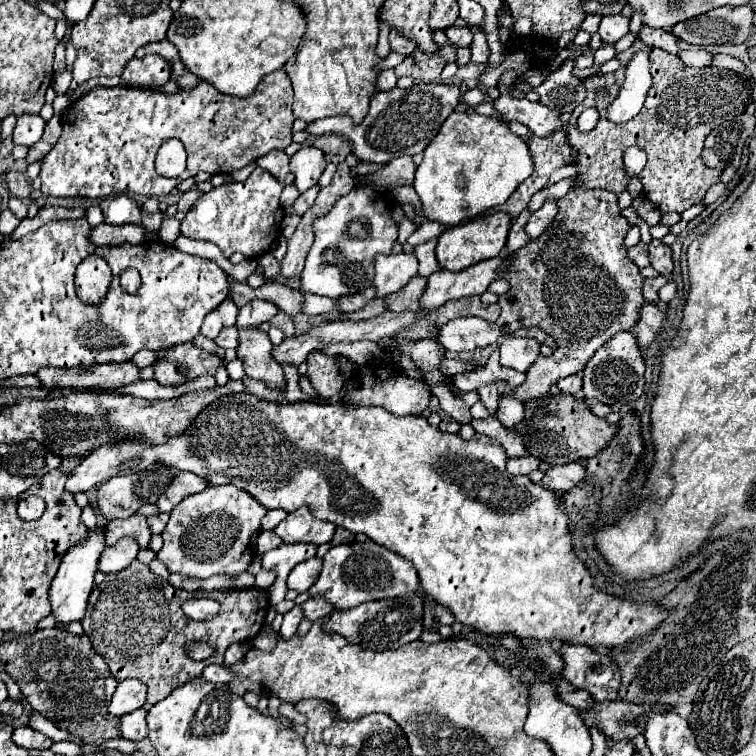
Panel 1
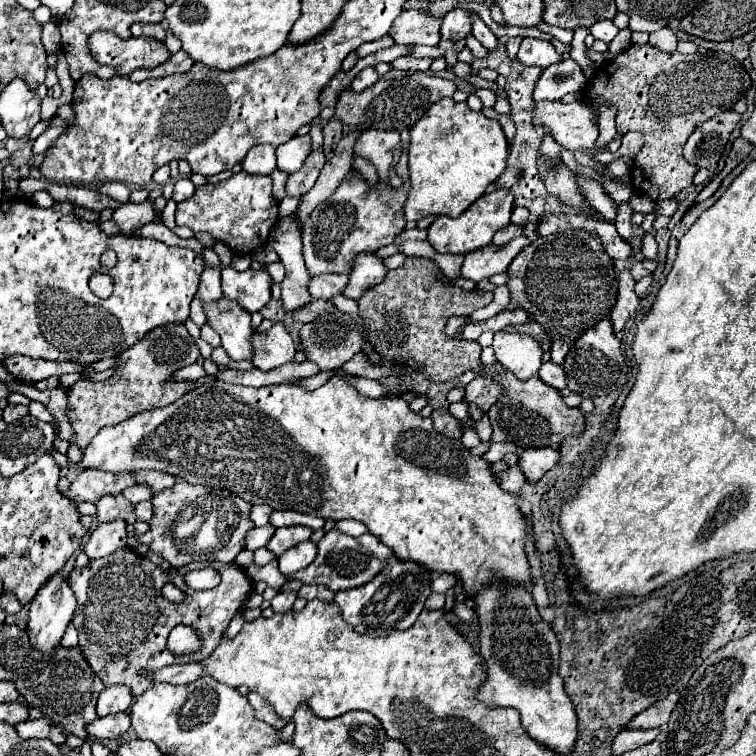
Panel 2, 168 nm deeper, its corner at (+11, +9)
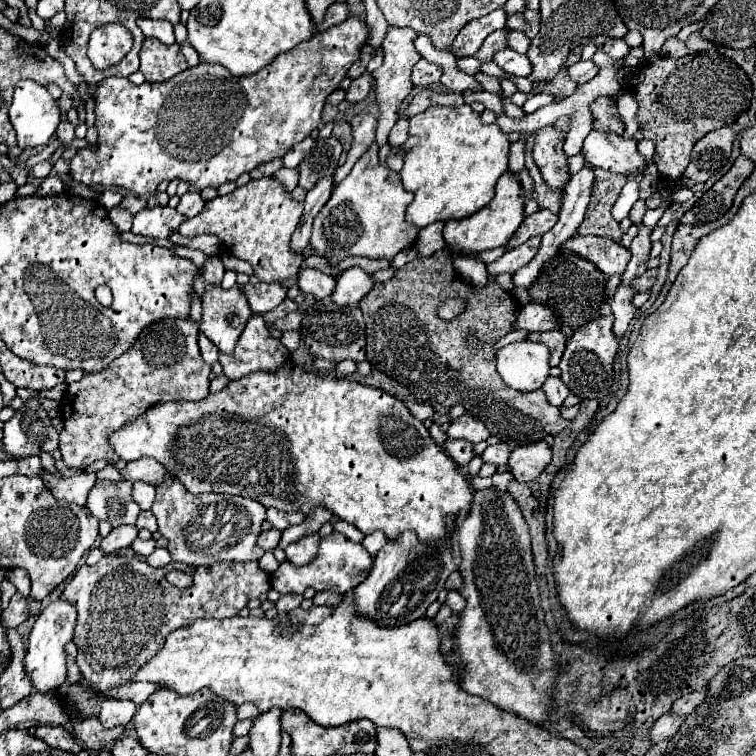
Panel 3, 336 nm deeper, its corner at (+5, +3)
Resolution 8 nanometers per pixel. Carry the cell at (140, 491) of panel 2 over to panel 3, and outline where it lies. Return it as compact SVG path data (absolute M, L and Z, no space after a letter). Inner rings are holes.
M136 481L132 487L132 499L140 505L140 509L152 509L154 503L154 485L146 485L142 481Z

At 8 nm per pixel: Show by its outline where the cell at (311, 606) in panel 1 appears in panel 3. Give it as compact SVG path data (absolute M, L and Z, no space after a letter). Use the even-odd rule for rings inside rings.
M322 591L322 593L316 593L312 601L314 601L314 605L330 605L330 607L336 607L342 601L342 595L338 595L334 591Z

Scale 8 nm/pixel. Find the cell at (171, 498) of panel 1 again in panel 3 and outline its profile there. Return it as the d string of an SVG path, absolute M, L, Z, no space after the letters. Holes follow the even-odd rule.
M142 457L138 461L128 463L120 473L122 473L124 479L144 481L144 483L150 483L150 485L160 485L168 477L166 467L158 465L158 461L148 459L148 457Z

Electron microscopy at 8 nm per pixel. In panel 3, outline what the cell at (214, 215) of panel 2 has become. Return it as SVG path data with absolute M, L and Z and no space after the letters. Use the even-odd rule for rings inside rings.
M264 177L236 187L228 195L218 195L216 199L206 201L204 209L196 217L186 219L178 233L184 237L202 233L220 237L232 255L248 261L254 267L260 281L276 283L296 275L302 263L302 255L290 251L290 237L300 221L302 209L304 205L292 201L290 193L284 191L274 177Z

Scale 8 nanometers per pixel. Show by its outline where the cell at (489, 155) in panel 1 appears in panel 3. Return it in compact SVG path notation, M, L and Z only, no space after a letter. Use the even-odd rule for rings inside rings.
M434 105L426 109L426 113L418 113L414 119L410 119L410 135L416 135L420 141L404 157L404 167L400 171L404 187L414 193L414 201L406 209L406 221L422 229L436 221L470 217L492 201L496 181L508 171L510 155L510 139L506 133L502 133L502 129L496 123L484 125L480 121L480 113L476 113L470 105L462 107Z

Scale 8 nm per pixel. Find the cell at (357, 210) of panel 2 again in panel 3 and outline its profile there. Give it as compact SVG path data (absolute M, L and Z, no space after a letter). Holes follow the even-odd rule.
M374 143L362 159L356 161L350 175L334 187L330 201L314 219L310 245L314 255L338 265L346 257L394 259L394 255L416 243L418 227L404 219L412 193L402 187L400 173L380 165L378 145Z

